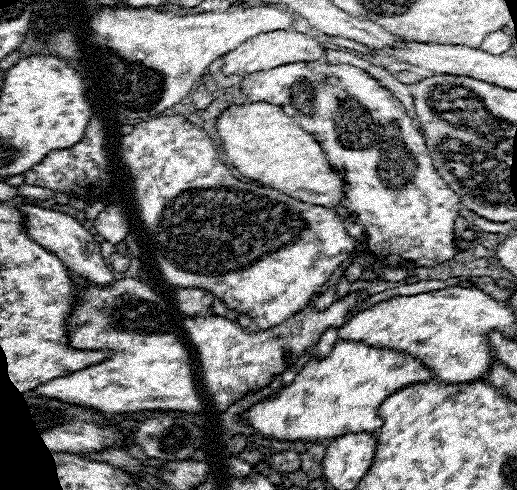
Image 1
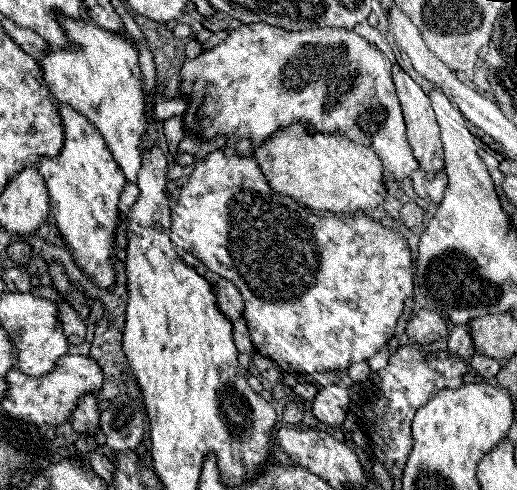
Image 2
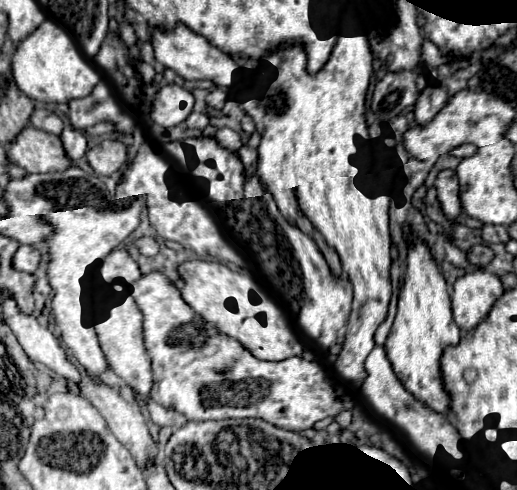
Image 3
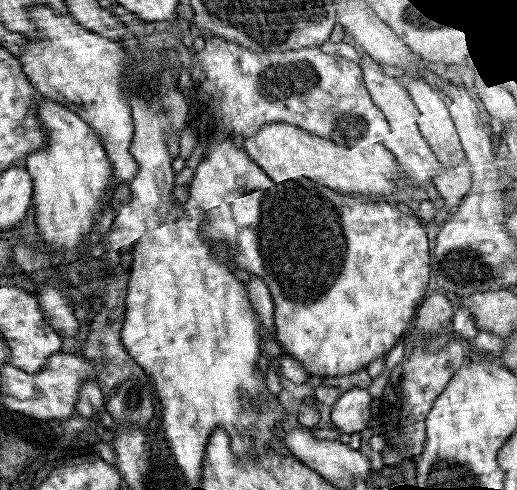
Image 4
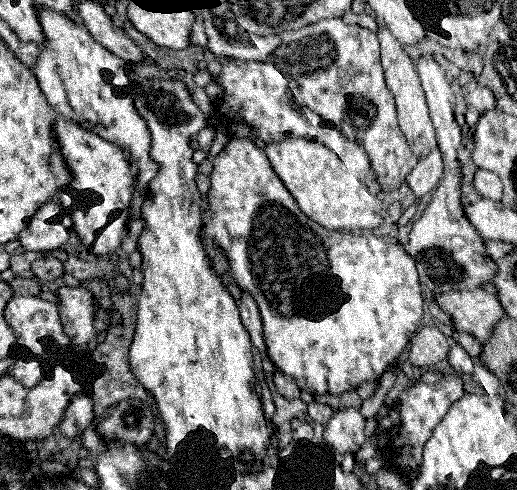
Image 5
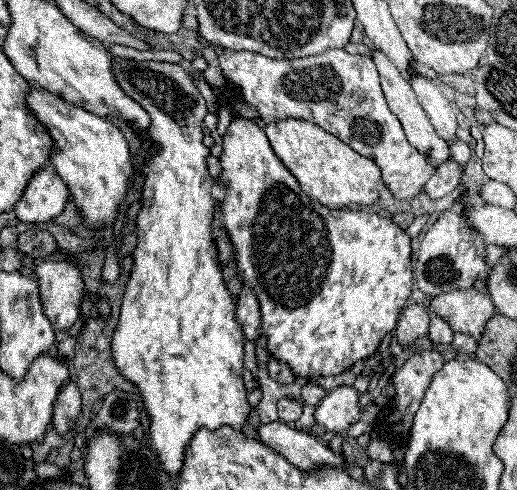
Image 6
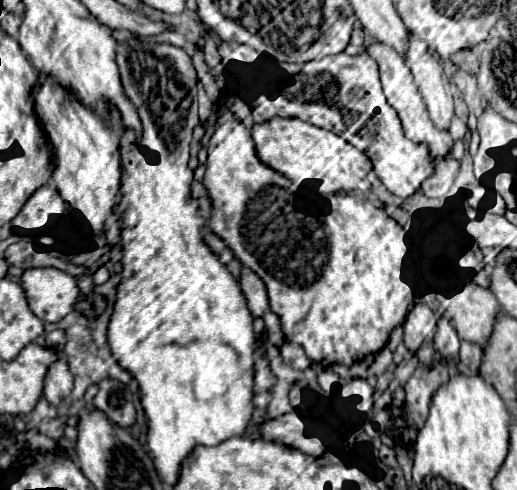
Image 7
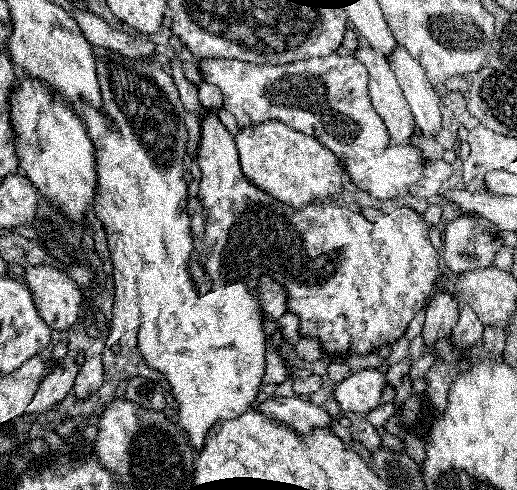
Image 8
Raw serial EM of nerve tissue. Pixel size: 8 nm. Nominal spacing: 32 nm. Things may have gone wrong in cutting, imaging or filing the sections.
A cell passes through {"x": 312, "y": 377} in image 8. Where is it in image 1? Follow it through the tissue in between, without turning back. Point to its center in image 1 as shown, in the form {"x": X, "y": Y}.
{"x": 119, "y": 261}

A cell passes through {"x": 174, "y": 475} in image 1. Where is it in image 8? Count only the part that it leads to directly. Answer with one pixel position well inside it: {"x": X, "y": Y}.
{"x": 88, "y": 381}

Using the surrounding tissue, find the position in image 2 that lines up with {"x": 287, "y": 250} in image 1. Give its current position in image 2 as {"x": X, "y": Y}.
{"x": 225, "y": 209}

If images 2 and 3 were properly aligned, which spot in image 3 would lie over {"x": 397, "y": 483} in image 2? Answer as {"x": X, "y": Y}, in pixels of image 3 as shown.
{"x": 111, "y": 23}

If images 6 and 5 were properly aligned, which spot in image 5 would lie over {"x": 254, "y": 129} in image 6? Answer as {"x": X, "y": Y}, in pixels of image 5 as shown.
{"x": 252, "y": 146}

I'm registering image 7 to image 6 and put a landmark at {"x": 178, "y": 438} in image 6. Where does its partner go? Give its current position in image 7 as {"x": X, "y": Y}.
{"x": 174, "y": 454}

